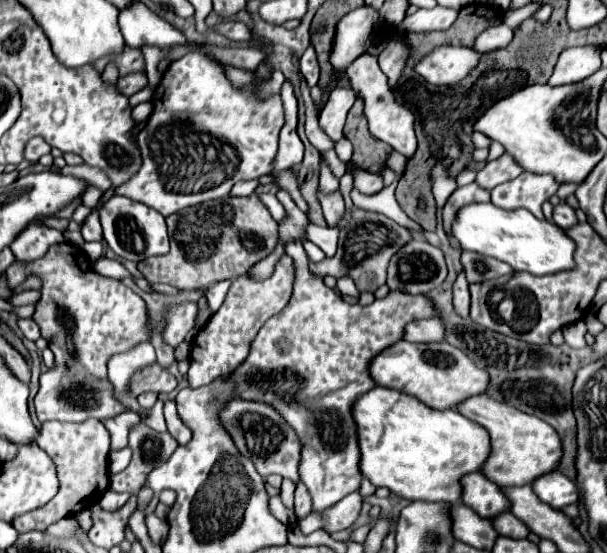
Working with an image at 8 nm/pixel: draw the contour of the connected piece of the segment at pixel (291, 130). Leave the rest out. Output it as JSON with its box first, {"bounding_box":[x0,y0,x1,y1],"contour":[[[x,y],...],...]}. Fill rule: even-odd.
{"bounding_box":[273,80,303,170],"contour":[[[289,80],[283,82],[281,98],[285,108],[285,124],[279,132],[279,152],[273,170],[289,170],[303,160],[303,142],[297,136],[297,98]]]}

